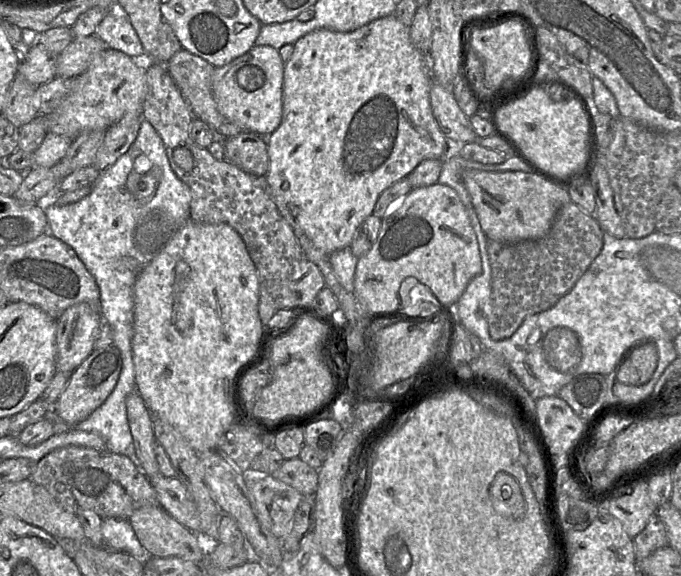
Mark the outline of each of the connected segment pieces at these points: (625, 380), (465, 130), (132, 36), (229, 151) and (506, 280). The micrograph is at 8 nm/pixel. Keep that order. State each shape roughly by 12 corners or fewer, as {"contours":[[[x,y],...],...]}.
{"contours":[[[654,341],[632,348],[615,370],[616,381],[646,384],[658,364]],[[430,90],[433,115],[448,140],[475,143],[470,119],[452,90]],[[113,9],[94,35],[109,48],[149,65],[137,32]],[[266,137],[223,140],[225,160],[251,177],[269,169]],[[574,202],[540,239],[487,241],[494,341],[553,307],[603,247]]]}

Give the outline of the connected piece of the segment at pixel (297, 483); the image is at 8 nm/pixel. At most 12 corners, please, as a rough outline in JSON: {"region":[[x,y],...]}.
{"region":[[300,458],[285,459],[271,476],[302,495],[318,488],[318,470]]}

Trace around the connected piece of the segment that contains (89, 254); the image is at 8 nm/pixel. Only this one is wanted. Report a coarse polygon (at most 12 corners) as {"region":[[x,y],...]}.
{"region":[[143,119],[87,197],[44,207],[99,288],[121,354],[71,427],[133,457],[134,284],[191,221],[189,187]]}

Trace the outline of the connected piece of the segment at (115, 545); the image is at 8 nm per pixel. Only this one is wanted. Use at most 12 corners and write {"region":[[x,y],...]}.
{"region":[[102,519],[103,547],[147,556],[128,520]]}

